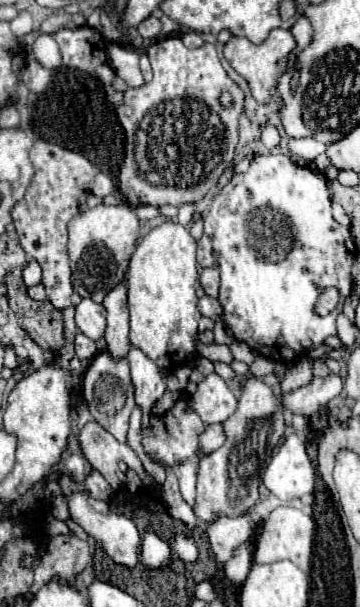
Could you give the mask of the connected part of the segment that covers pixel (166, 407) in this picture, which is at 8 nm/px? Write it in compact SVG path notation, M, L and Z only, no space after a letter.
M165 391L149 411L149 427L141 429L141 439L143 439L143 451L147 457L151 457L155 463L167 465L175 471L183 499L189 505L193 505L199 461L207 455L207 453L203 453L201 445L199 445L199 437L205 433L207 425L189 405L189 399L191 397L187 391Z

